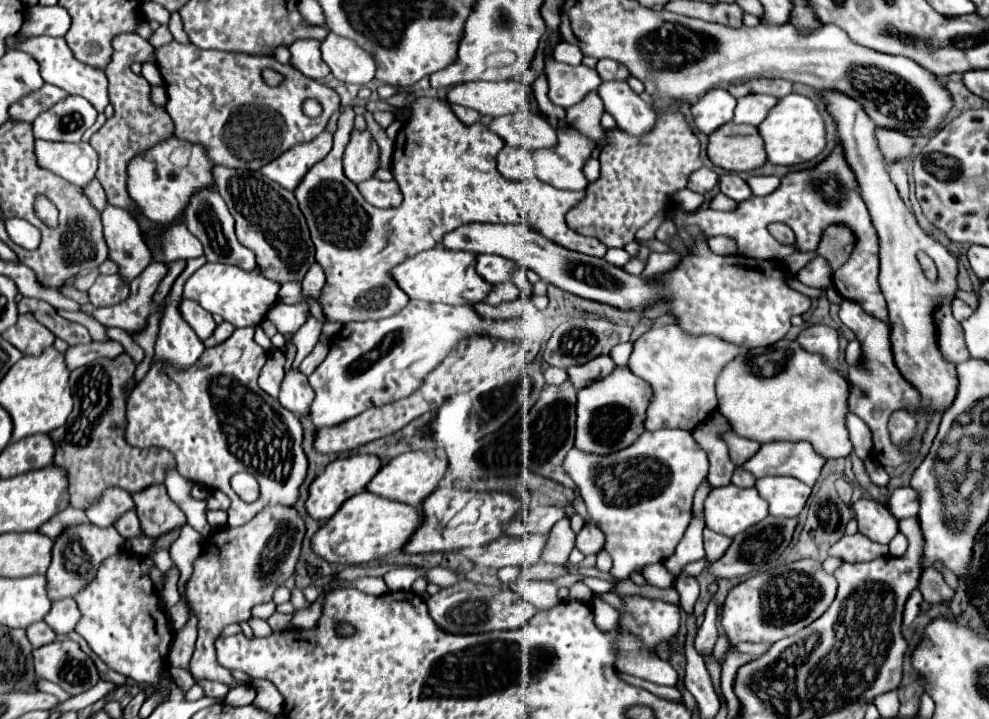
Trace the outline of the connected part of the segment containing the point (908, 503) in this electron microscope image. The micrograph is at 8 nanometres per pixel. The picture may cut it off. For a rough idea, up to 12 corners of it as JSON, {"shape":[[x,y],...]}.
{"shape":[[899,487],[889,497],[897,519],[917,517],[919,493]]}

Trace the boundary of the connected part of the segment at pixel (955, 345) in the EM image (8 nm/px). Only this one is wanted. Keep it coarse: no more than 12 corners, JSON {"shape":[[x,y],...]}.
{"shape":[[951,303],[935,313],[939,349],[951,363],[969,357],[963,329]]}

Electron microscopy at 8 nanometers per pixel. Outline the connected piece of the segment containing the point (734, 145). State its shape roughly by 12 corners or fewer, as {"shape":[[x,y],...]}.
{"shape":[[725,123],[709,135],[713,165],[735,173],[767,159],[757,127]]}

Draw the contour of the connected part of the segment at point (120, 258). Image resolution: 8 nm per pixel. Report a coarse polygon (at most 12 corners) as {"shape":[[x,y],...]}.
{"shape":[[111,205],[101,219],[109,259],[135,279],[153,261],[137,221]]}

